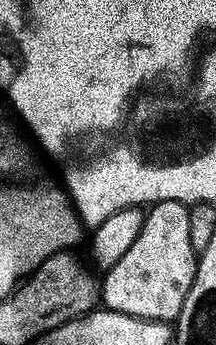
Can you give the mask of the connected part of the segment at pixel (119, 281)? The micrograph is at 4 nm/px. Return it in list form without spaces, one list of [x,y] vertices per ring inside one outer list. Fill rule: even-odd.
[[[177,200],[158,202],[147,209],[142,230],[138,230],[138,238],[134,238],[130,250],[103,273],[103,307],[134,314],[134,318],[175,321],[182,302],[186,302],[186,294],[190,294],[198,259],[194,246],[190,246],[188,209],[189,205]]]

